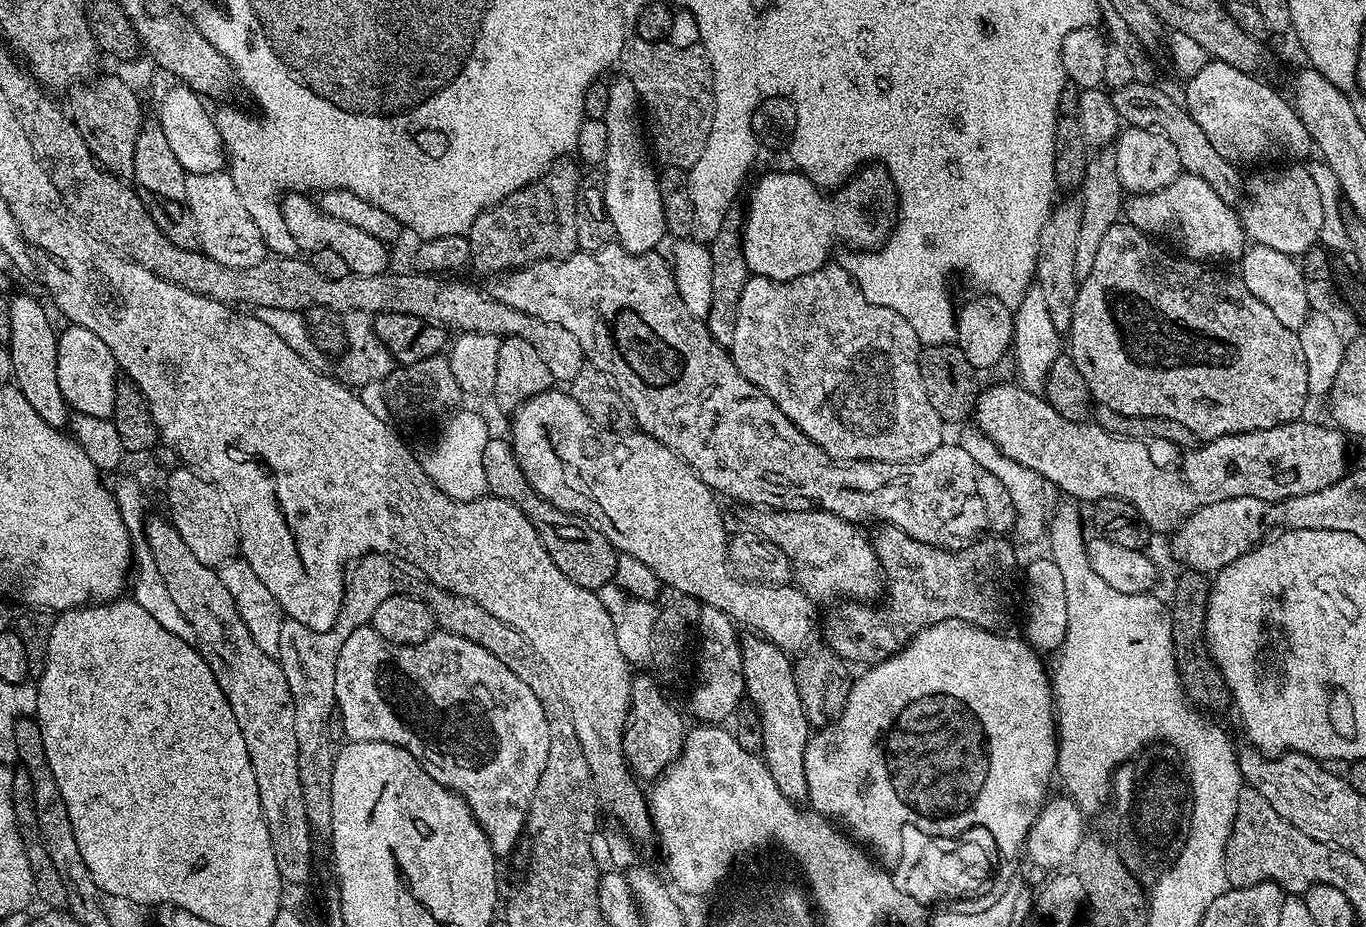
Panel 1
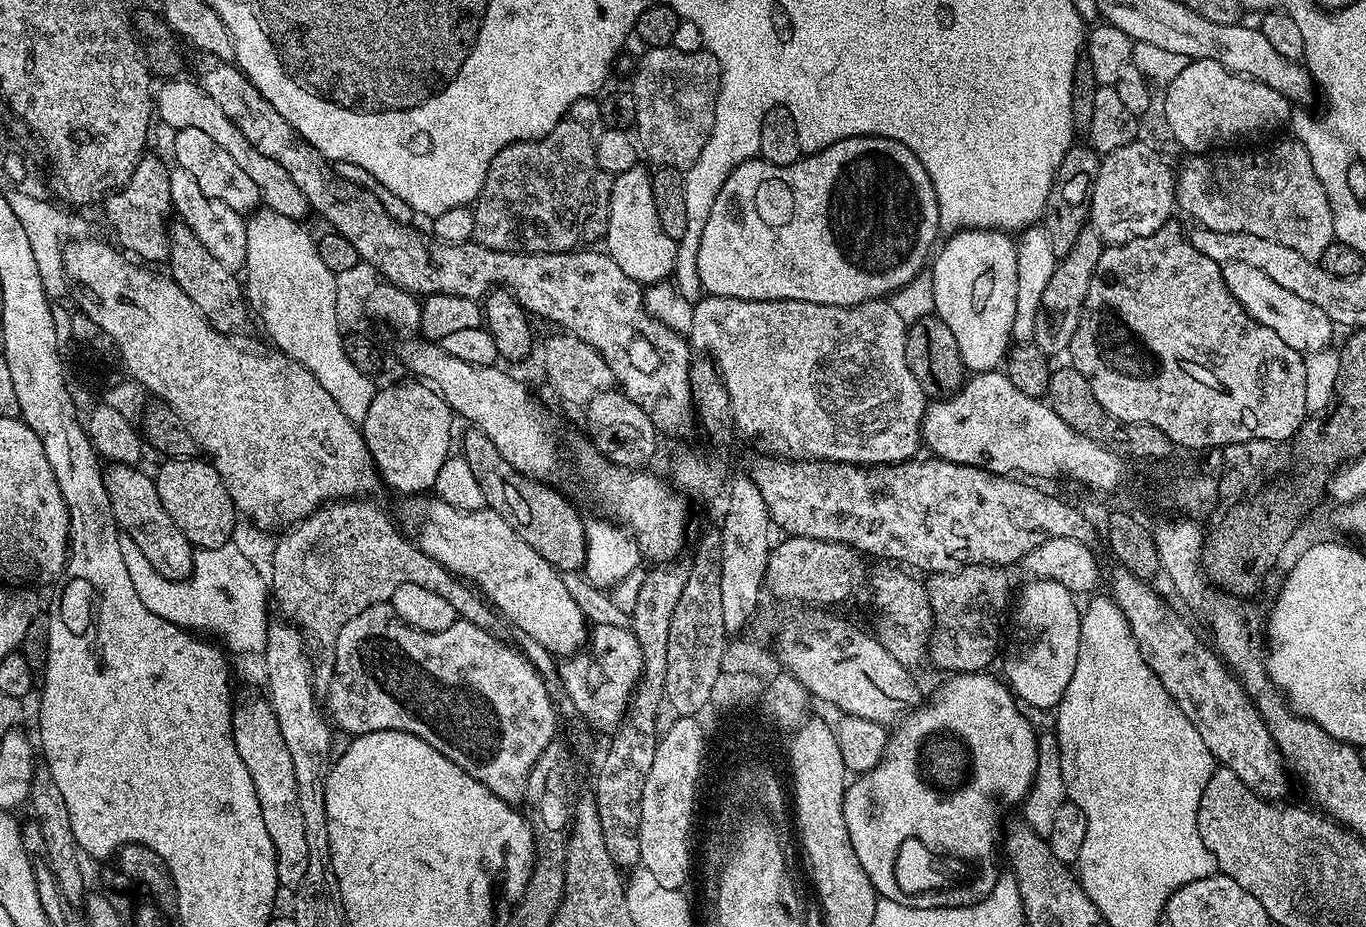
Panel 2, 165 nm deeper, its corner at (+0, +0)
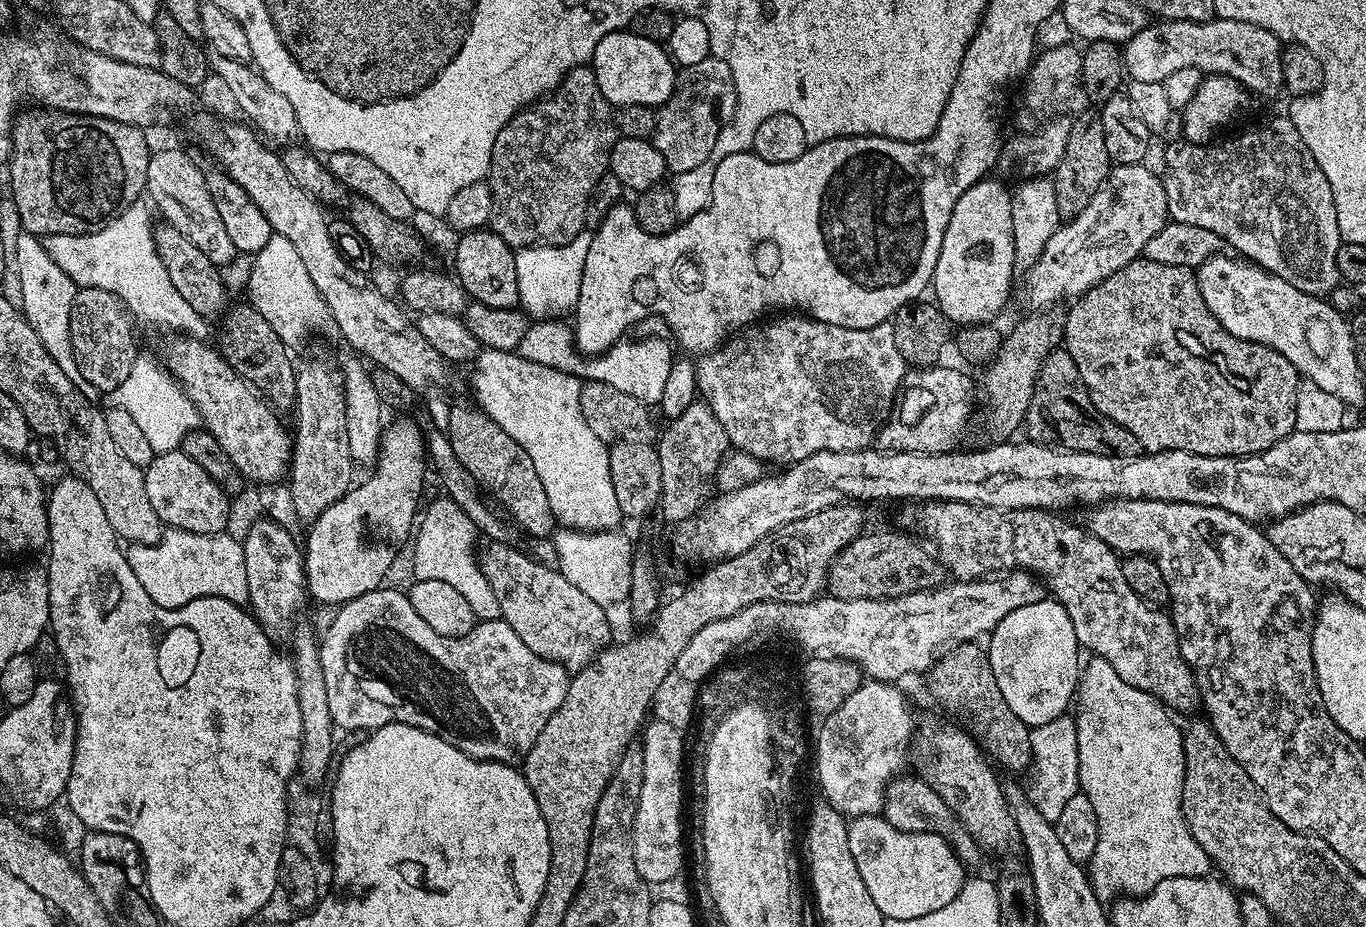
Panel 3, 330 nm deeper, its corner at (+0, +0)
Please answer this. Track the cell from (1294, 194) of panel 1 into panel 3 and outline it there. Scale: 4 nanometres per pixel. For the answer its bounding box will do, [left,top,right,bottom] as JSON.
[1162,116,1342,297]

